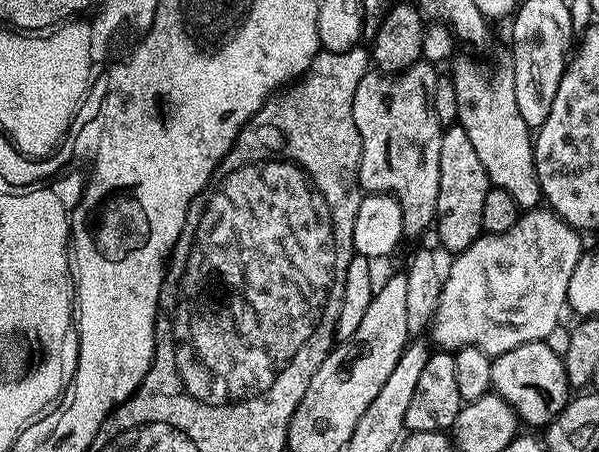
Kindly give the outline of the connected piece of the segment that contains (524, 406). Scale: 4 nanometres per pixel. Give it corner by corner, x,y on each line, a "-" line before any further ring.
549,341
529,342
520,344
520,348
512,348
508,352
497,355
491,361
492,380
490,381
493,393
500,395
517,414
519,423
530,426
539,426
545,428
550,425
553,418
568,405
568,399
572,394
572,387
566,381
566,368
564,358
561,353
558,354
550,347

